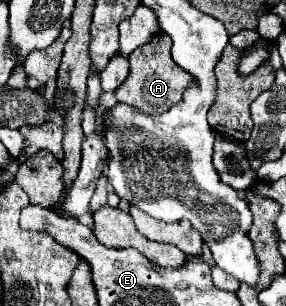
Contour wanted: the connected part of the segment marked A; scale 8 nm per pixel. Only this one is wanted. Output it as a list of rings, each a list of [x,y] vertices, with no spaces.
[[[159,33],[157,37],[153,37],[153,41],[133,51],[129,63],[131,63],[129,77],[115,91],[115,99],[133,105],[147,115],[159,115],[169,111],[175,103],[183,99],[183,93],[191,83],[191,75],[177,67],[177,63],[171,59],[171,39],[165,33]]]

